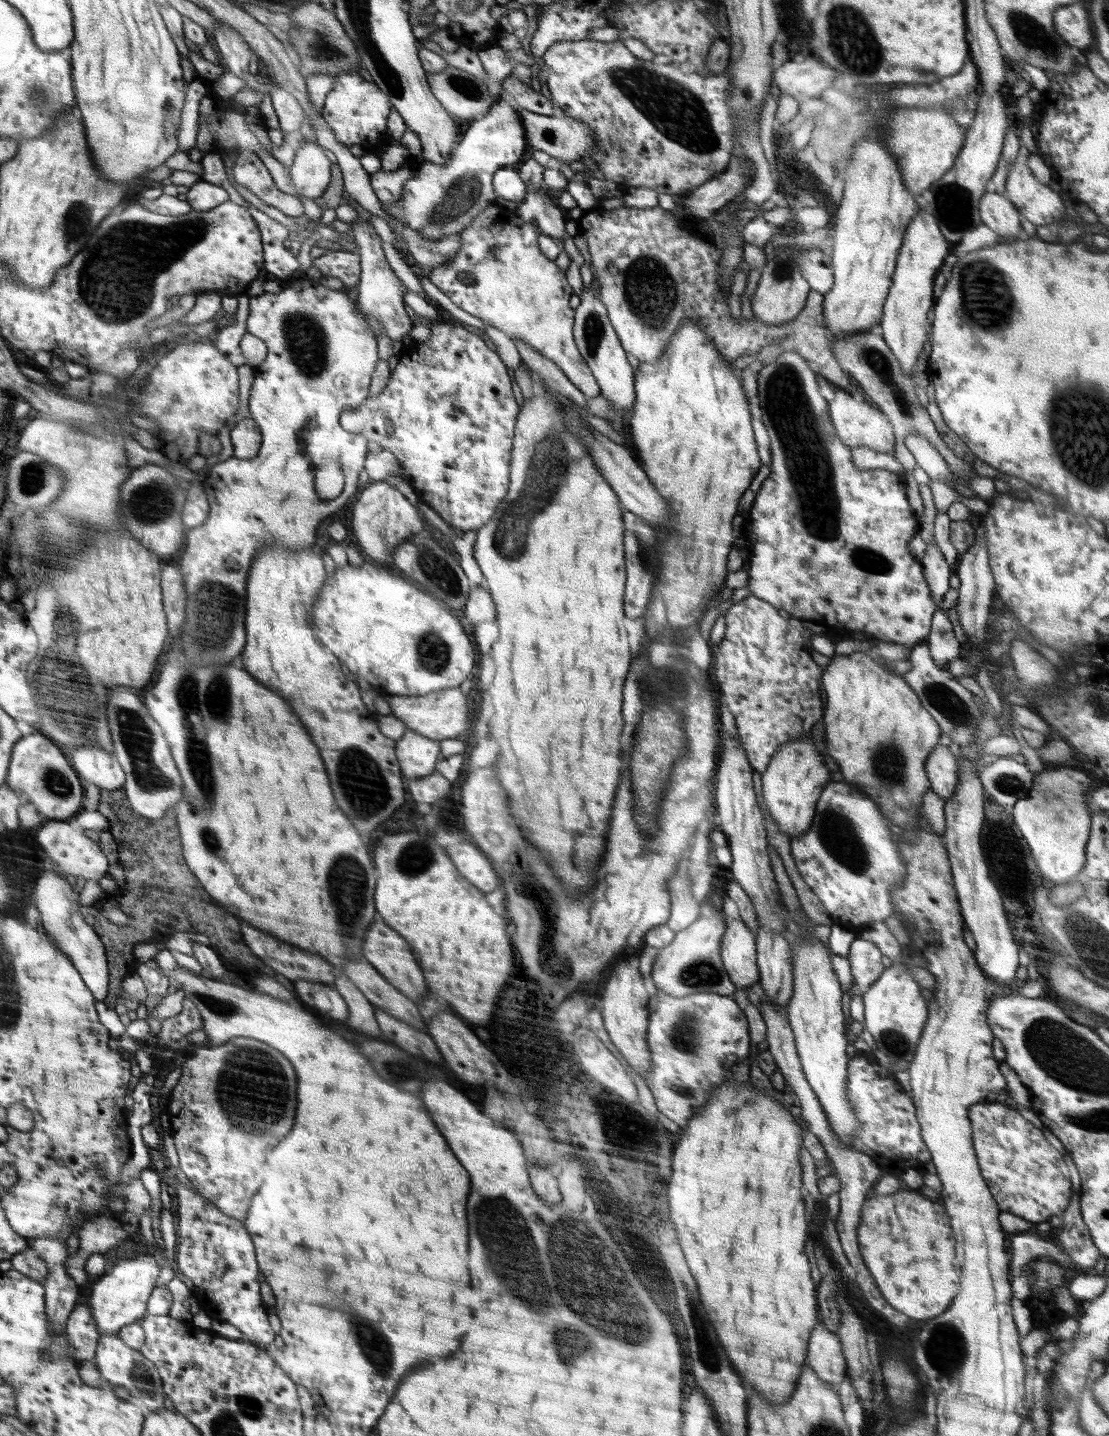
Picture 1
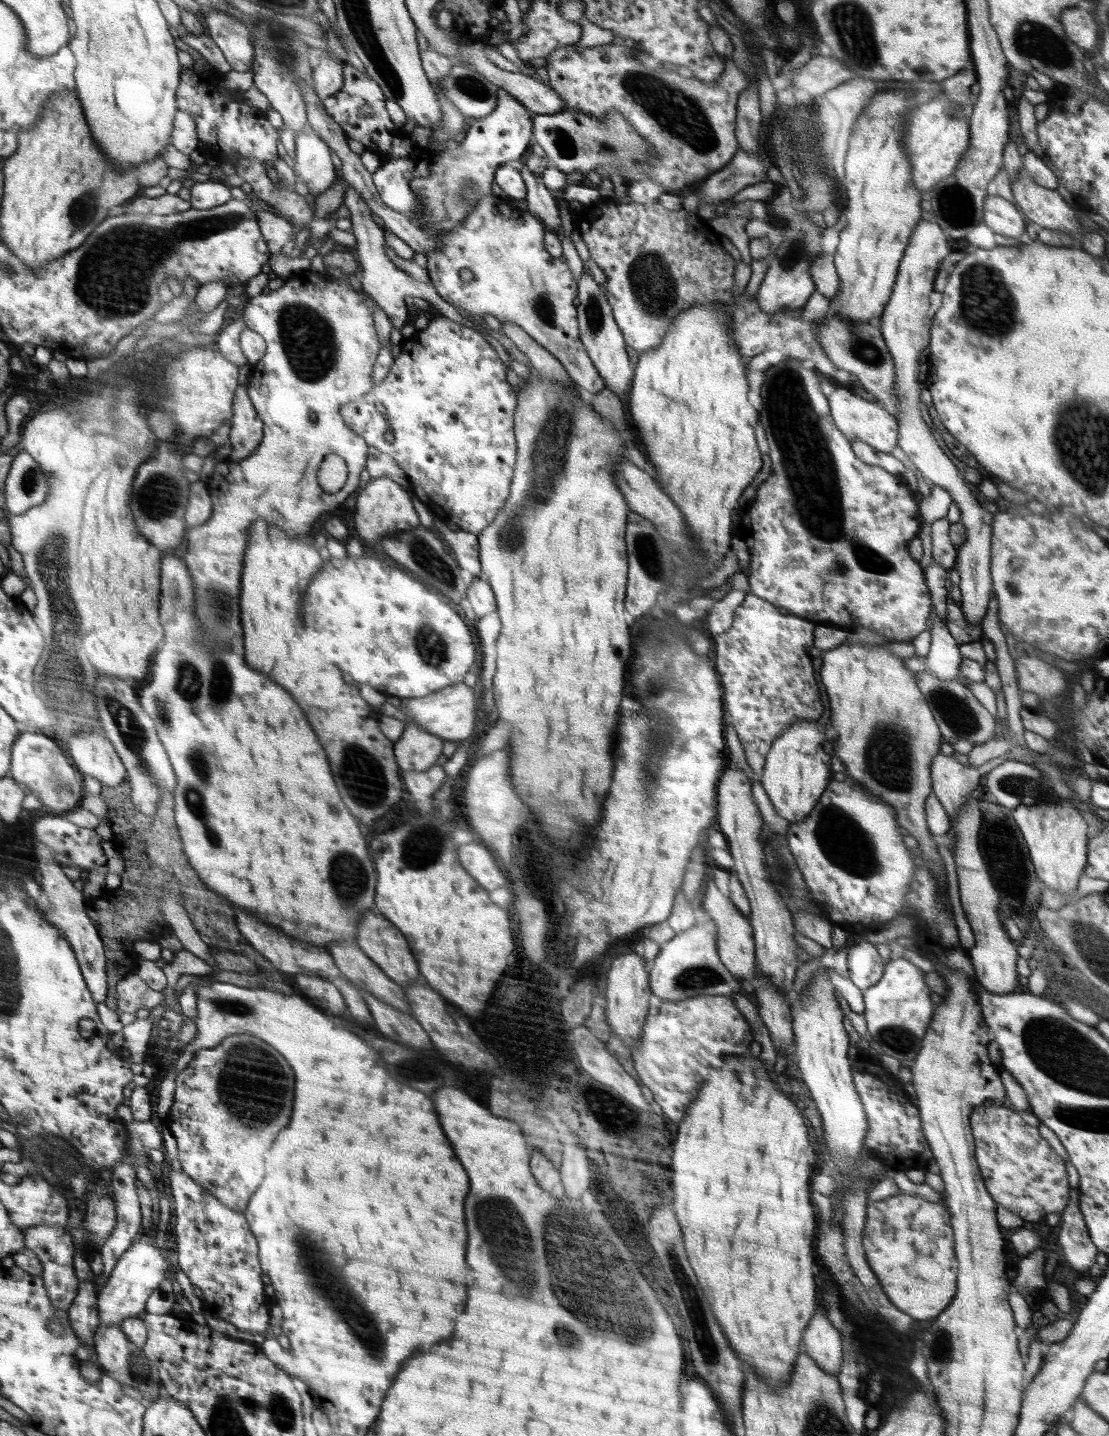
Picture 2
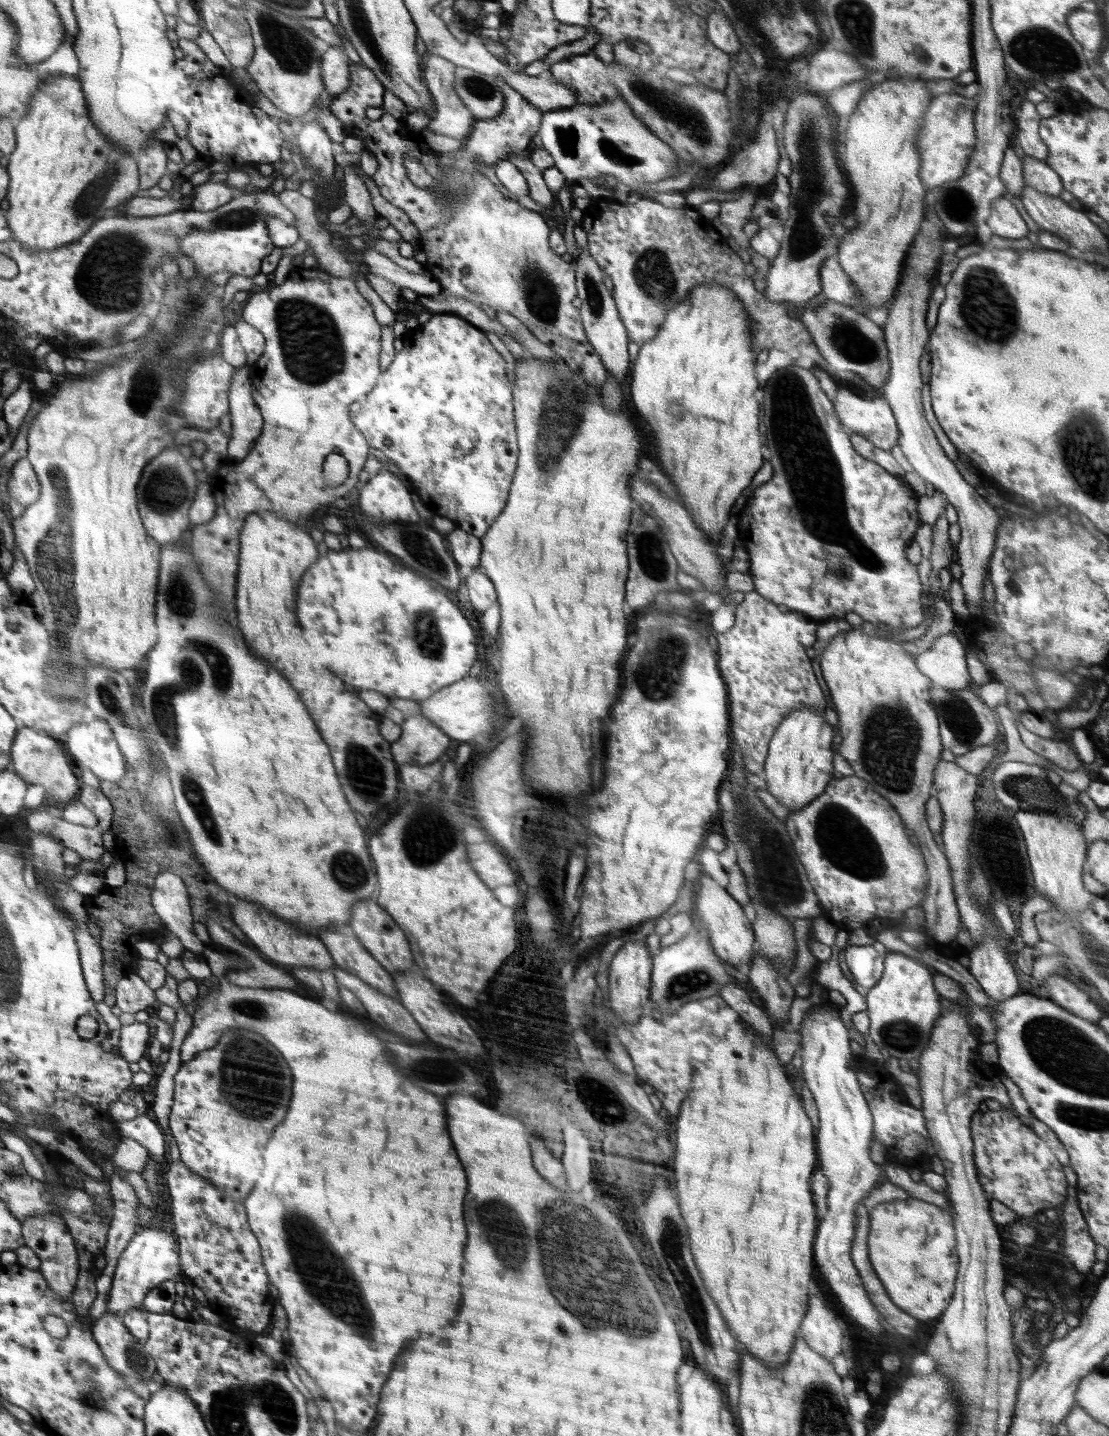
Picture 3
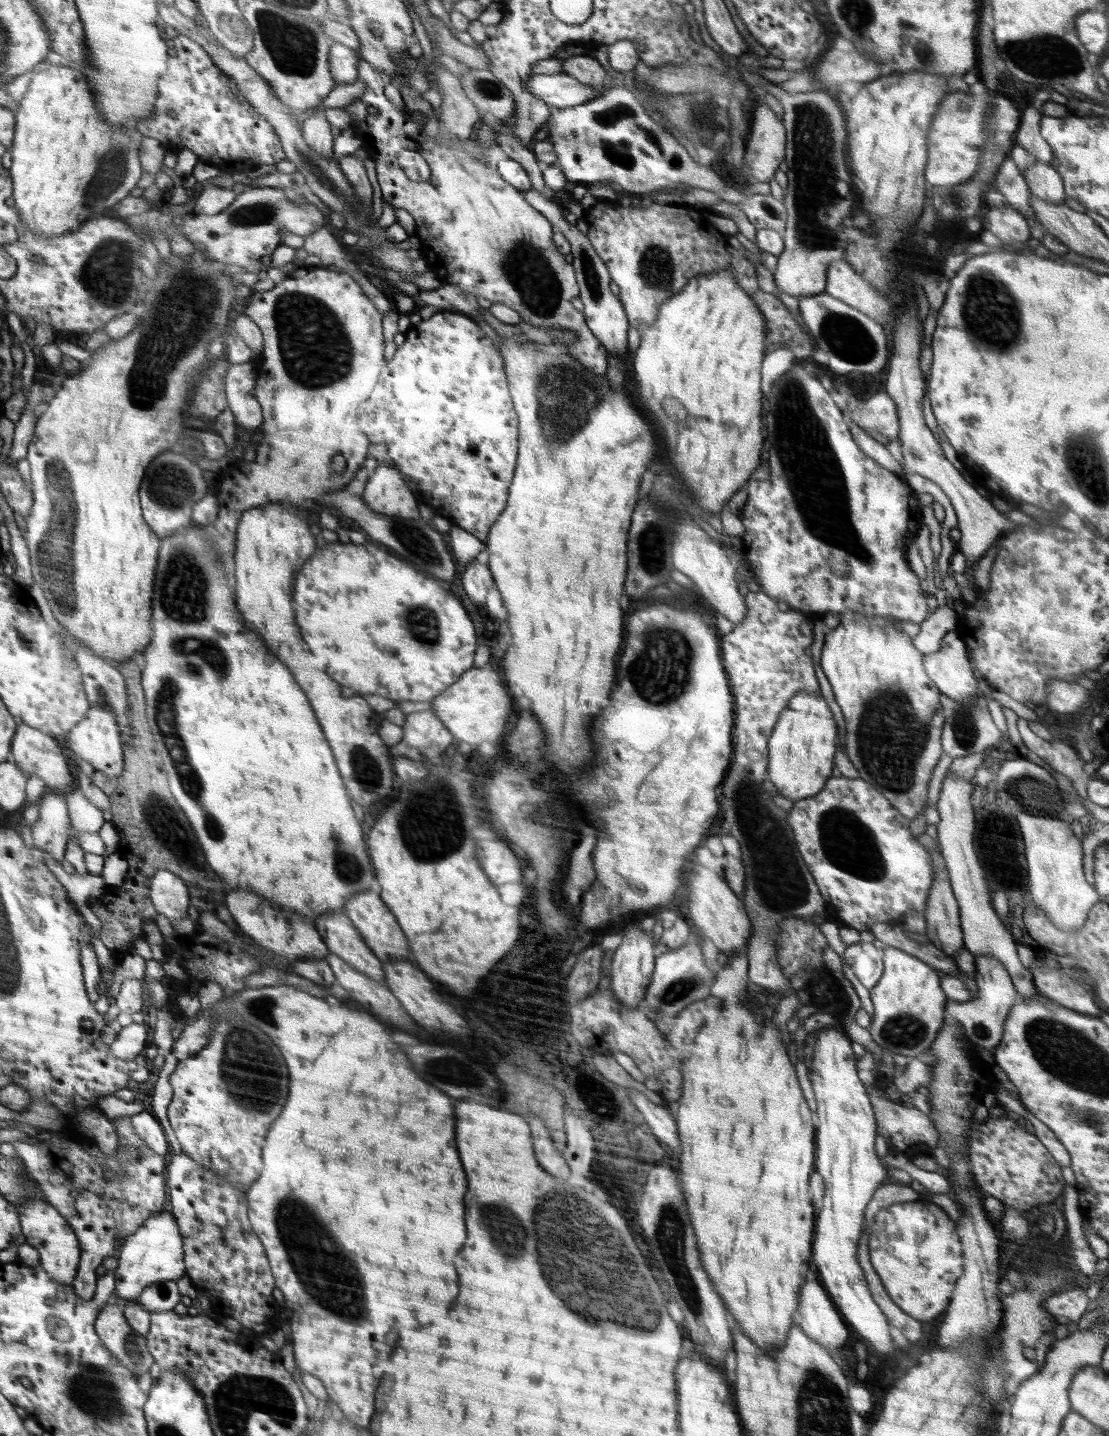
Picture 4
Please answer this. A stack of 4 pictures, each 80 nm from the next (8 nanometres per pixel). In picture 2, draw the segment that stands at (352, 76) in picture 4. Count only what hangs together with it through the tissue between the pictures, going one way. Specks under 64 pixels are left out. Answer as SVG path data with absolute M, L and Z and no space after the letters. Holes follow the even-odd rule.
M331 56L320 57L320 63L313 68L311 87L320 100L336 94L343 86L343 66L346 62Z

